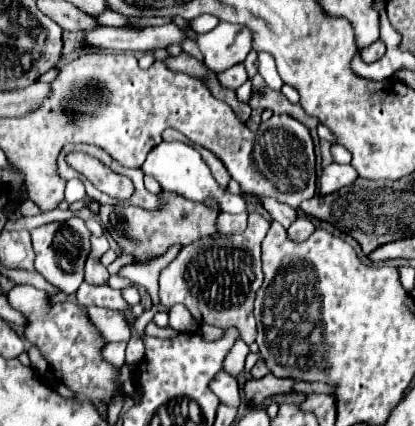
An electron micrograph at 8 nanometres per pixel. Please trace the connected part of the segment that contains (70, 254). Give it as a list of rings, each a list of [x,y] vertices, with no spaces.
[[[71,216],[69,220],[49,222],[39,228],[33,228],[29,232],[33,238],[33,250],[37,254],[37,258],[35,258],[37,272],[47,282],[51,282],[59,290],[63,290],[65,294],[77,292],[77,288],[81,286],[81,282],[85,278],[85,260],[91,252],[91,232],[87,228],[85,220],[81,220],[79,216]]]

